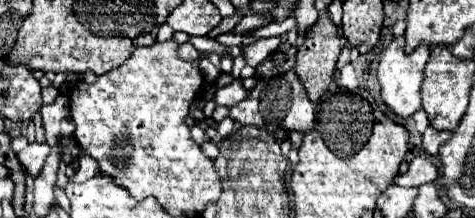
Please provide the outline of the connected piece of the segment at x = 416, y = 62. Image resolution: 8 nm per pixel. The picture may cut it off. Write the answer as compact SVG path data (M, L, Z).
M393 36L391 44L381 52L377 78L381 82L381 98L383 102L401 118L413 116L421 108L421 80L423 80L423 68L429 60L429 46L423 42L419 44L411 54L405 52L405 36Z

